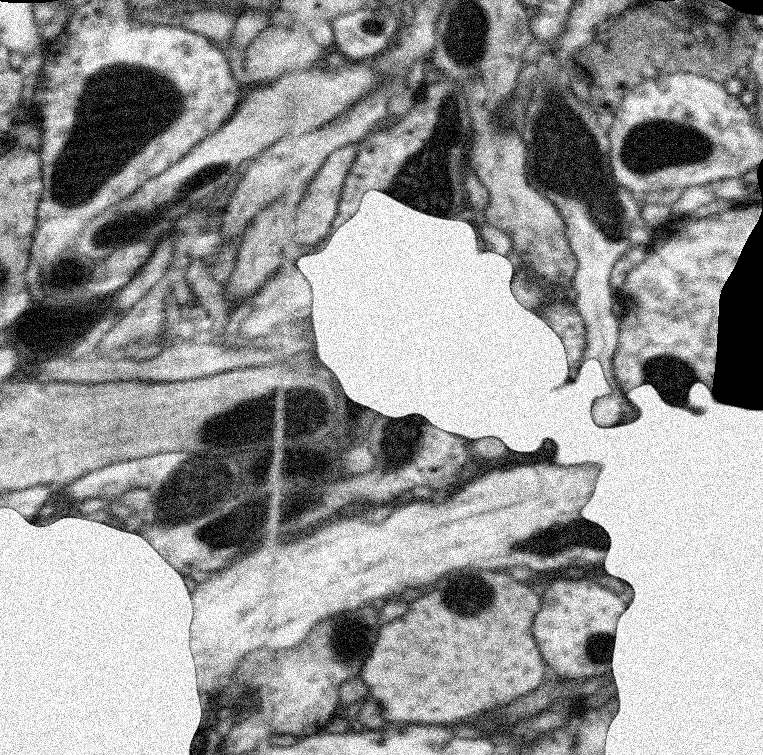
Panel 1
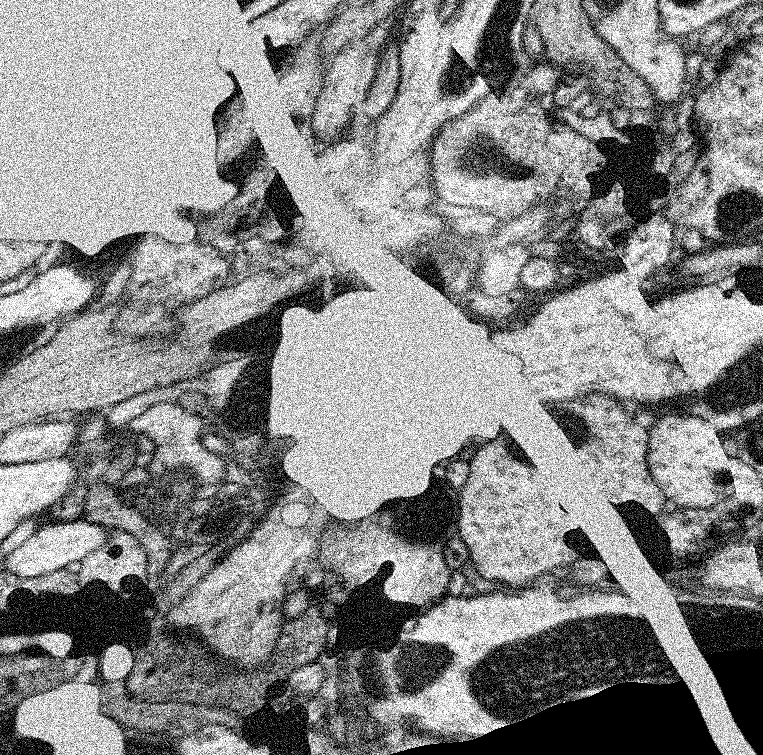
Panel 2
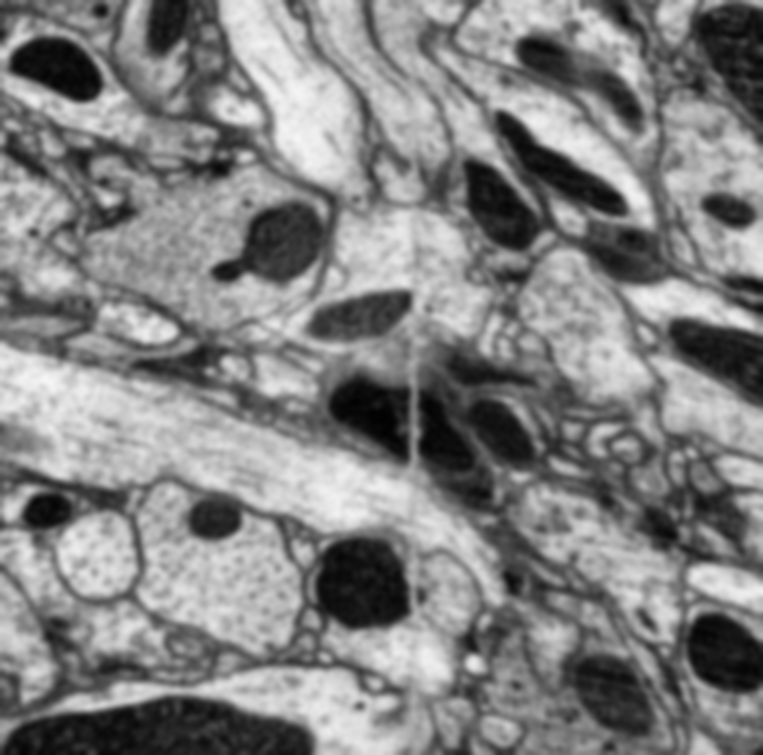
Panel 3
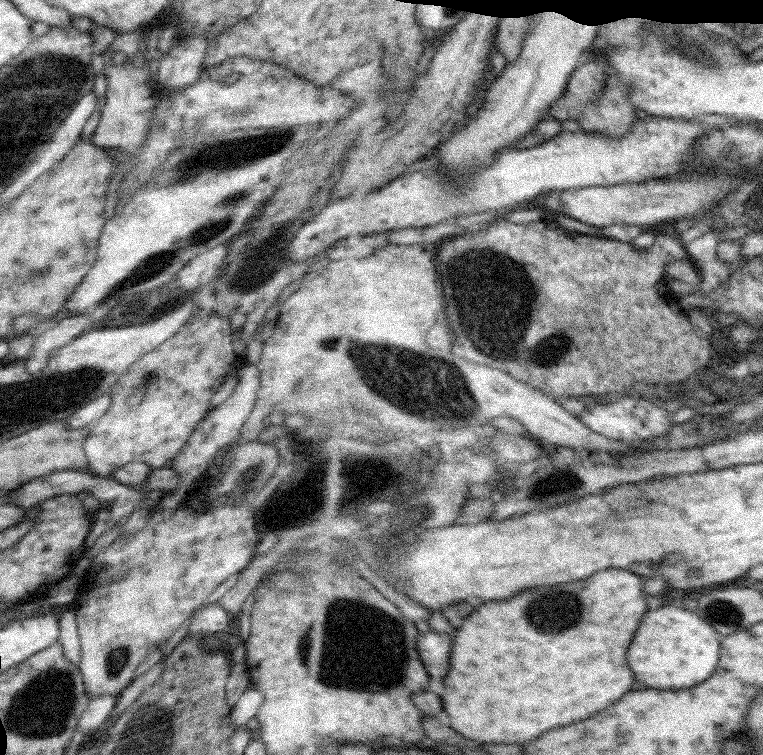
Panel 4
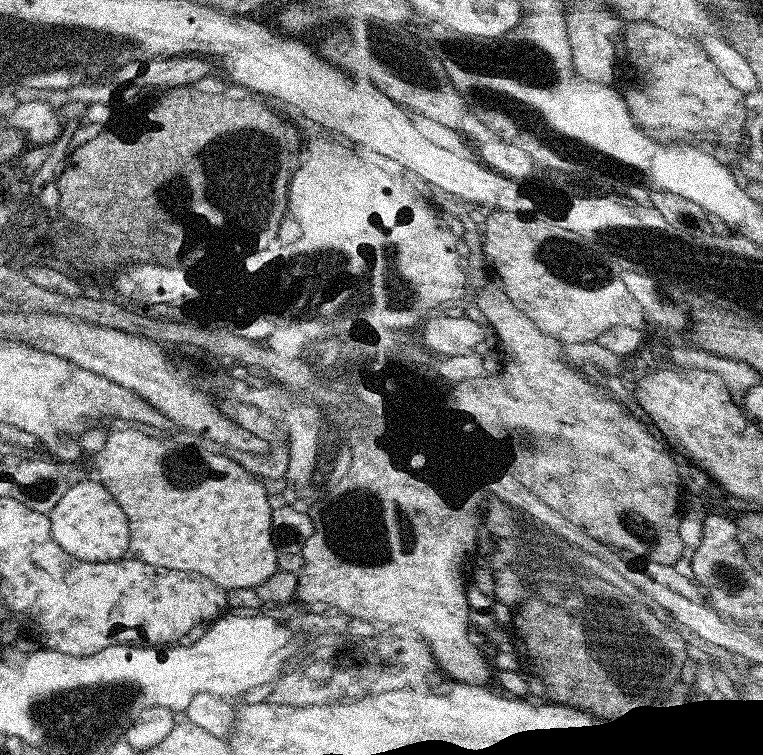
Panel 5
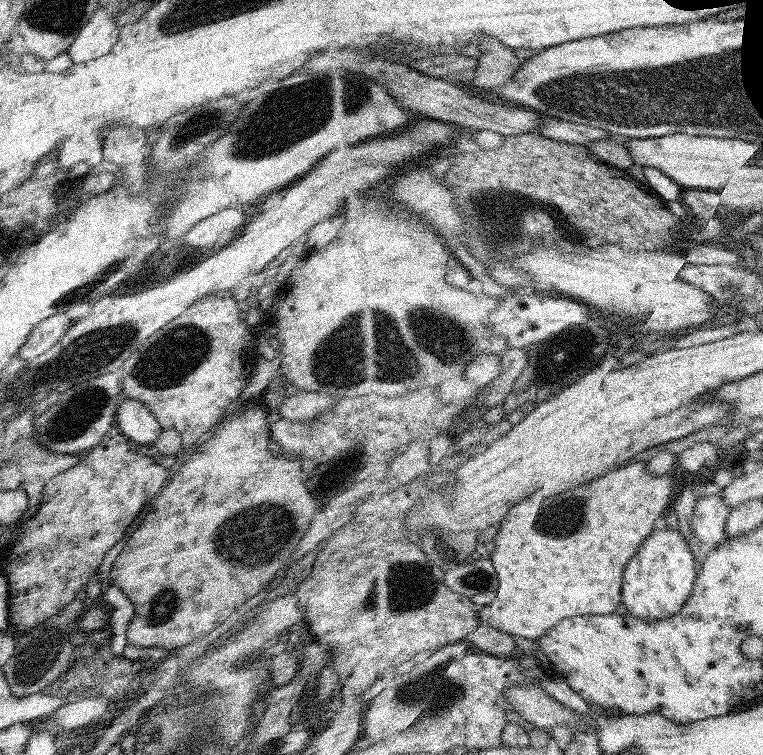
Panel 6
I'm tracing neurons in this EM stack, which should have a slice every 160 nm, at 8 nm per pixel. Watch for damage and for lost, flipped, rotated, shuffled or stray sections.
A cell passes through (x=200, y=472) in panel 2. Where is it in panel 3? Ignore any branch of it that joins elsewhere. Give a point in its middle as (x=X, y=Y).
(x=598, y=443)

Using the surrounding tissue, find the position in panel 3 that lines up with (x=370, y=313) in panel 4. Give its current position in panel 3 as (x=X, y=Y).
(x=391, y=264)

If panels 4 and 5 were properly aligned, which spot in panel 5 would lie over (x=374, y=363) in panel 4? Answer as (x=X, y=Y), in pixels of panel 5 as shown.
(x=349, y=260)

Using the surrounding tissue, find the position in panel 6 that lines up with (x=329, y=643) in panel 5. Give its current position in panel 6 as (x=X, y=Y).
(x=450, y=700)

